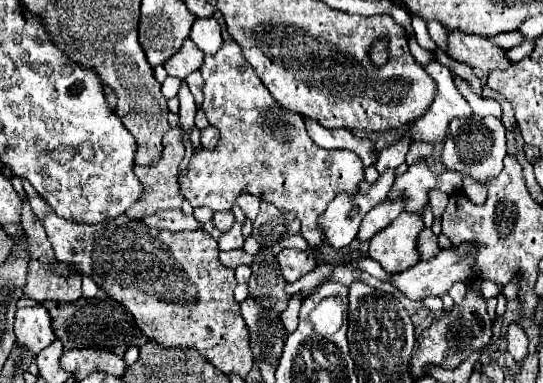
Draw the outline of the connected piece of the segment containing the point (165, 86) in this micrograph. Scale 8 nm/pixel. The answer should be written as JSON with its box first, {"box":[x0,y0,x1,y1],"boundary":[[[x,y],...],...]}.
{"box":[161,76,181,99],"boundary":[[[167,76],[161,85],[161,92],[167,99],[173,98],[177,95],[181,82],[179,78]]]}

